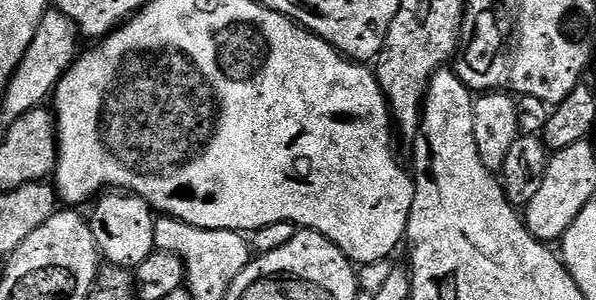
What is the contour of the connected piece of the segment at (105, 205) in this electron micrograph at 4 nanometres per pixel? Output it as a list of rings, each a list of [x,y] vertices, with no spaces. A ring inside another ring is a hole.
[[[105,192],[91,206],[93,209],[92,217],[90,213],[90,224],[96,246],[100,248],[101,258],[107,264],[134,271],[151,253],[157,252],[154,243],[154,227],[156,226],[154,210],[145,198],[135,192],[132,192],[133,194],[107,193]]]

